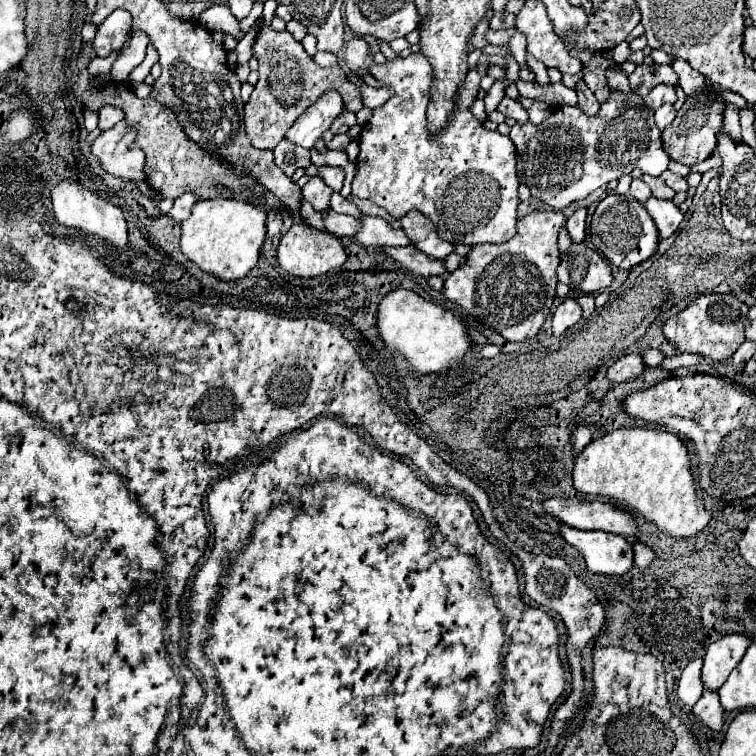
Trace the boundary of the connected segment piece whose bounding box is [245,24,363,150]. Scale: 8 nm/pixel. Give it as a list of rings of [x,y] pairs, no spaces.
[[[261,24],[261,34],[253,46],[253,56],[259,60],[259,82],[245,104],[245,130],[251,138],[251,146],[259,150],[273,150],[279,140],[283,140],[285,132],[293,126],[293,122],[323,94],[333,88],[343,96],[345,108],[357,112],[363,108],[359,88],[351,84],[339,66],[321,68],[315,60],[305,52],[301,42],[293,40],[293,36],[285,32],[275,32],[273,28]]]

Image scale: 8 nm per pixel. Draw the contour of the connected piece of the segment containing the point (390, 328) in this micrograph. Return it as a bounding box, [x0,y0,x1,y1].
[377,290,471,374]

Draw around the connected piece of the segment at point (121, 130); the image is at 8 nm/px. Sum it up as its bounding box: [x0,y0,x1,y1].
[93,122,145,180]

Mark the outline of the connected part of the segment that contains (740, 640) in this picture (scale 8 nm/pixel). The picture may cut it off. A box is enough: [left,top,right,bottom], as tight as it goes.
[703,634,751,690]

